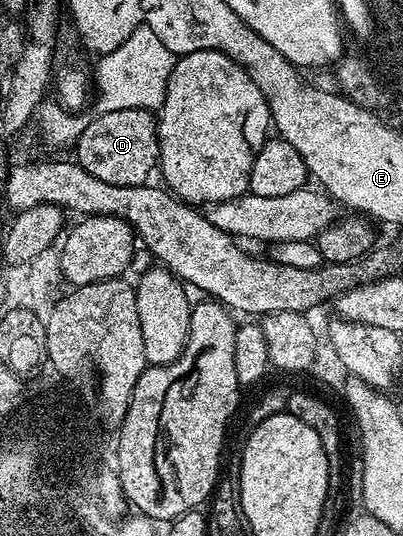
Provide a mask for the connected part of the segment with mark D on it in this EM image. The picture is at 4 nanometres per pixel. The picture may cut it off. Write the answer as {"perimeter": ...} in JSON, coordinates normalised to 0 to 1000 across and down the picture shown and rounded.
{"perimeter":[[[288,203],[288,211],[258,211],[226,220],[189,263],[189,300],[228,330],[268,338],[268,345],[355,345],[372,325],[385,325],[392,304],[392,224],[385,209],[357,203]]]}

